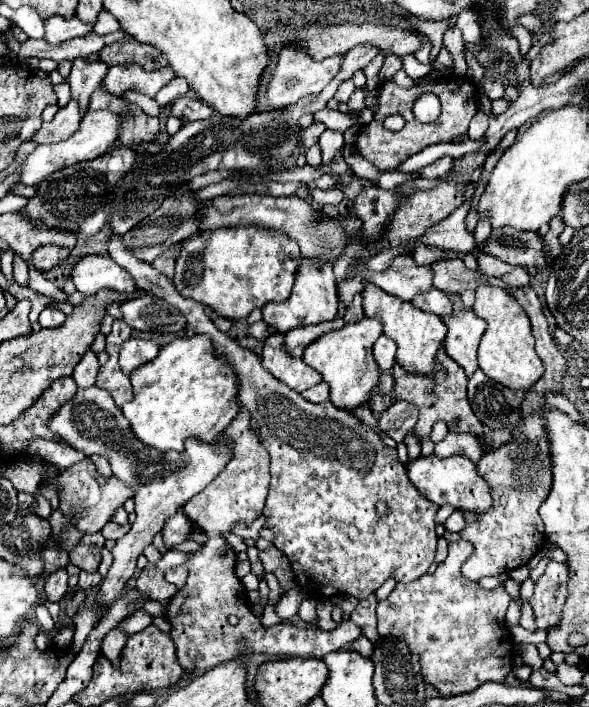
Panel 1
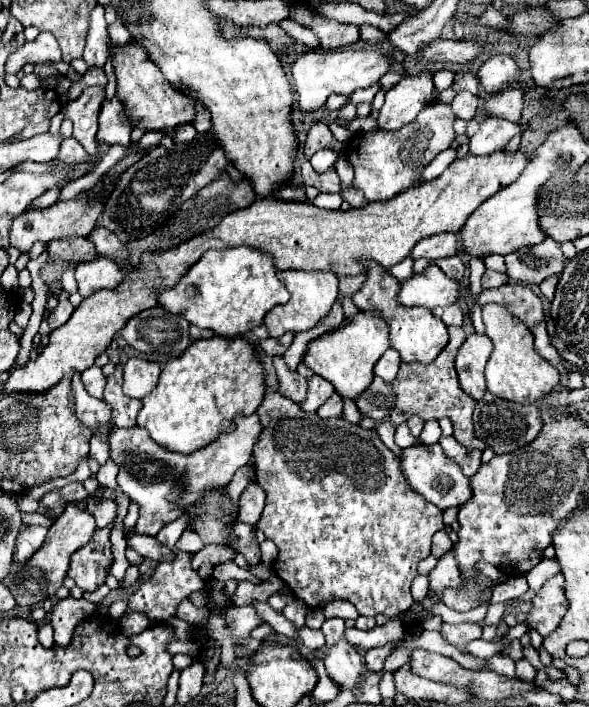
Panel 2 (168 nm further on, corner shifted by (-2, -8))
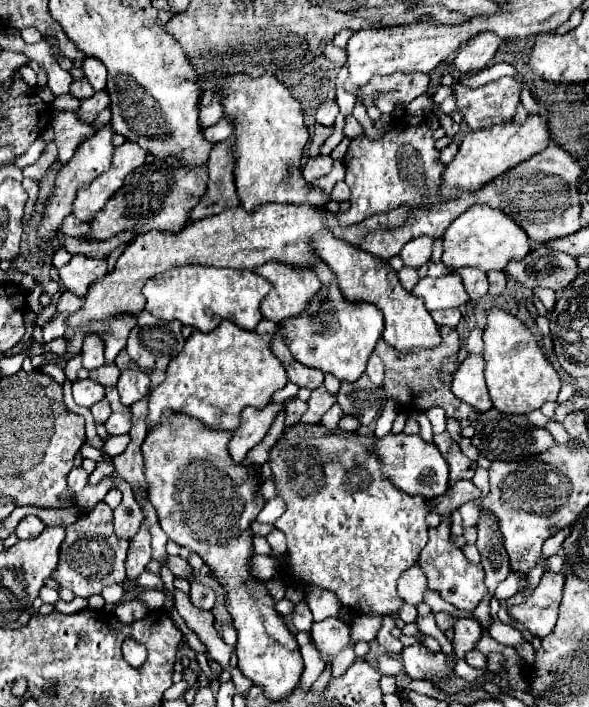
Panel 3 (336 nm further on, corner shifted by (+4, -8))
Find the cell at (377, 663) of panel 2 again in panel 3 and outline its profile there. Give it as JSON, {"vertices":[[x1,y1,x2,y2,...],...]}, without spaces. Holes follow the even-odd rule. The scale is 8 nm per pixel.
{"vertices":[[412,644,408,648,402,650,400,654,400,660,404,664,404,670,408,676,412,678,432,678,436,674,442,674,446,676,448,674,448,668,444,664,444,654,434,654,430,652,426,646,422,644]]}

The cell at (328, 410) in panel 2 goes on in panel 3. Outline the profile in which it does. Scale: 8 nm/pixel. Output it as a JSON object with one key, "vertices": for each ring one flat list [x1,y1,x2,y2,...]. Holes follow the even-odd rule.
{"vertices":[[334,404,334,406,332,406,332,408,322,416,322,422,320,422,320,424,332,430,332,428,336,428,336,426,338,426,338,422,340,422,340,418,342,418,342,416,344,416,344,412,340,412,340,406,338,406,338,404]]}

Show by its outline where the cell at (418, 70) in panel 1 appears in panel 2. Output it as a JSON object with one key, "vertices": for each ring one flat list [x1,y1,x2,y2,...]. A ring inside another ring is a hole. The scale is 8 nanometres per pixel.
{"vertices":[[440,70,440,76,434,76,434,86,442,92,454,82,454,74,450,70]]}

